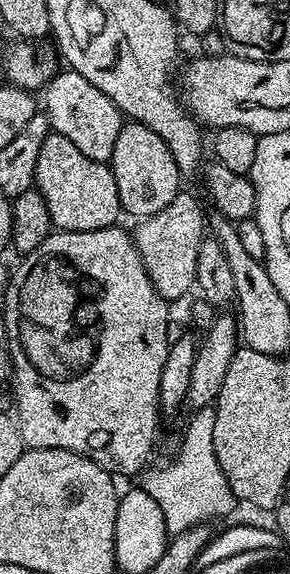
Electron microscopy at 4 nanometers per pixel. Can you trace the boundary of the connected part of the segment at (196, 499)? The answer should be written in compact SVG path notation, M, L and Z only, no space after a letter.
M213 405L195 409L184 430L178 454L166 467L145 469L138 478L139 487L157 501L164 514L167 533L176 535L192 526L210 522L212 518L228 515L238 501L232 494L223 470L216 459L213 427L216 426Z

